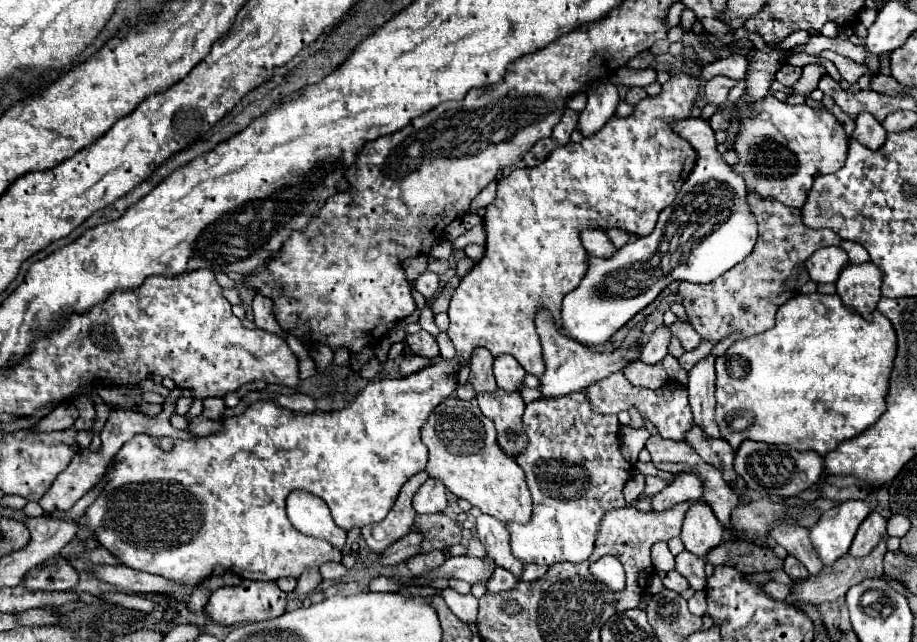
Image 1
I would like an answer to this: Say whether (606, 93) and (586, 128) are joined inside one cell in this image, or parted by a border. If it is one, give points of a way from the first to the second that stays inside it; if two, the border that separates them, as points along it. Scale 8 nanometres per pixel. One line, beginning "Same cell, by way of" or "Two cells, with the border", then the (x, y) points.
Same cell, by way of (602, 113)

